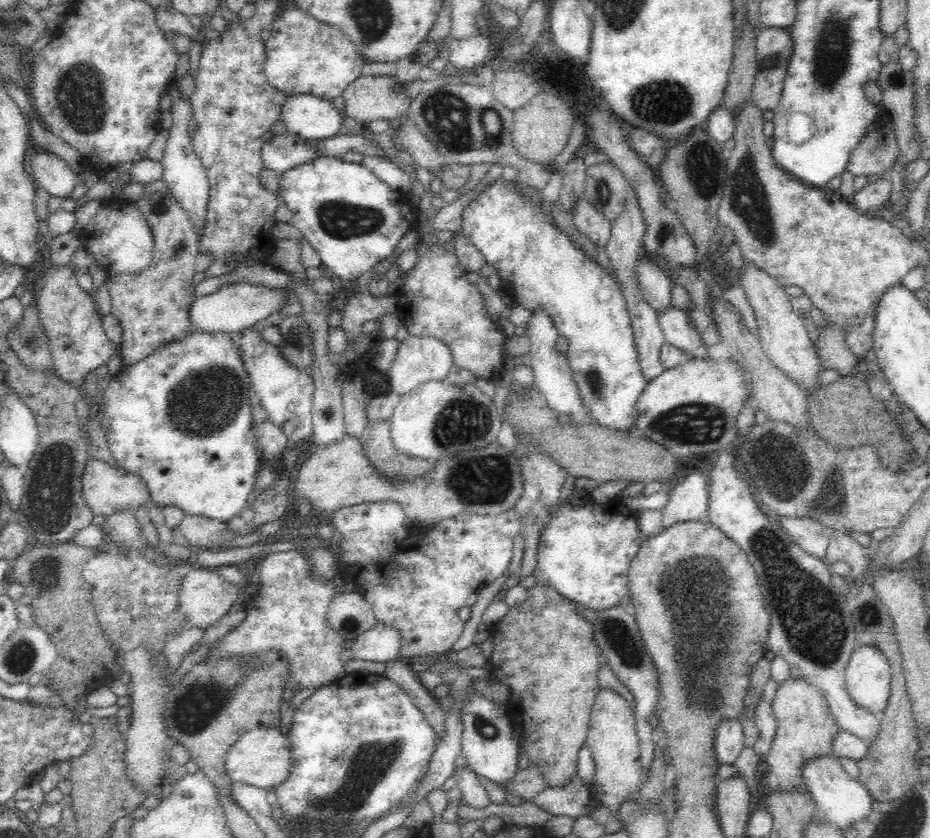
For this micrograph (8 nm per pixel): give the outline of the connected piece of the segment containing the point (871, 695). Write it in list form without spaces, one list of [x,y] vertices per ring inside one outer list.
[[[858,645],[845,668],[845,683],[852,700],[872,714],[884,711],[890,698],[891,666],[875,646]]]

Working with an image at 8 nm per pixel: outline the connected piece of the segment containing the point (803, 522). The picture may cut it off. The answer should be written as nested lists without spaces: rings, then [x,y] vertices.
[[[782,517],[779,518],[779,522],[790,539],[802,550],[814,555],[814,558],[817,559],[822,560],[826,556],[833,531],[831,528],[813,518]]]

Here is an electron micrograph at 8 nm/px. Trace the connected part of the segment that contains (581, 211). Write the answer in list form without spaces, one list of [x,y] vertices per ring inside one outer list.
[[[580,200],[572,208],[572,218],[576,228],[596,246],[604,248],[611,236],[611,222],[603,218],[589,200]]]

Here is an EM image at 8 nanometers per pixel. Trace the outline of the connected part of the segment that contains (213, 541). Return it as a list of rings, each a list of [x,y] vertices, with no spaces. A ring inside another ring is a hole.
[[[185,515],[175,532],[179,540],[190,543],[194,547],[218,548],[218,544],[231,538],[226,530],[227,527],[222,521],[202,515]]]

